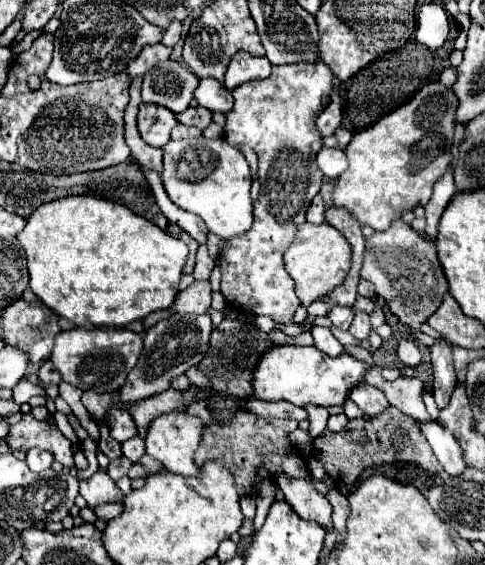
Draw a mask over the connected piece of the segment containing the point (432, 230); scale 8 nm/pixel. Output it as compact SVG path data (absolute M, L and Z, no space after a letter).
M447 170L443 174L443 178L439 178L439 182L435 182L435 188L433 188L433 196L429 200L429 204L425 206L425 218L427 218L427 228L425 228L425 234L427 234L427 240L435 240L437 238L437 224L439 224L439 218L447 206L447 202L451 200L451 196L457 192L455 188L455 182L453 182L453 174L451 170Z

